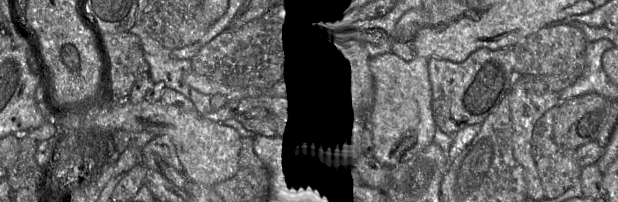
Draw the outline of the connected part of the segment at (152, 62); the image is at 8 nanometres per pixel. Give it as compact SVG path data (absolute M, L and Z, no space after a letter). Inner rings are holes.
M136 24L129 32L138 36L141 41L144 58L154 83L162 82L166 88L175 90L189 99L191 88L184 83L184 76L193 71L192 61L173 59L172 50L163 47Z

